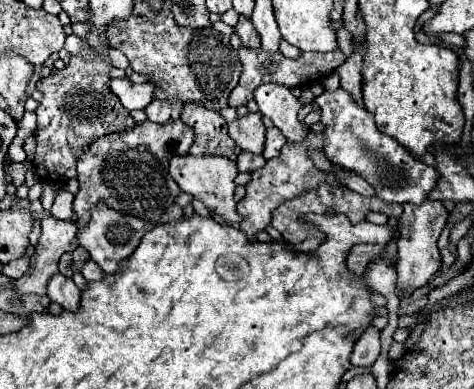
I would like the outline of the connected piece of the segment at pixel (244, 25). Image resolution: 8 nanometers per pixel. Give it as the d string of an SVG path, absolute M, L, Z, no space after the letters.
M239 18L237 26L235 26L235 32L239 34L239 38L241 38L241 42L243 42L245 46L249 46L249 48L259 48L259 46L261 46L259 34L257 34L257 30L253 28L253 24L251 24L249 18Z

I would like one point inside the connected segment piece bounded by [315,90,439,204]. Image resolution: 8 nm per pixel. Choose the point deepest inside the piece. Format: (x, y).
(353, 142)

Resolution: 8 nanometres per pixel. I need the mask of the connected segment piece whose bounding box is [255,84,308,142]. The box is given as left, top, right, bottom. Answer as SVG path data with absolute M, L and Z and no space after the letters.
M261 84L255 90L255 100L259 104L259 112L273 120L273 124L285 134L289 142L303 142L308 128L299 122L297 112L304 106L291 94L287 86L281 84Z

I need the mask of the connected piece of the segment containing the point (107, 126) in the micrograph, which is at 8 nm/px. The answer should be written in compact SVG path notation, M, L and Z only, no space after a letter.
M71 56L63 70L37 82L37 90L43 92L43 100L37 106L37 152L35 152L35 174L49 184L61 184L77 178L77 160L85 154L91 142L111 132L123 132L135 126L131 114L121 106L119 98L109 90L109 70L113 66L103 60L83 60Z

